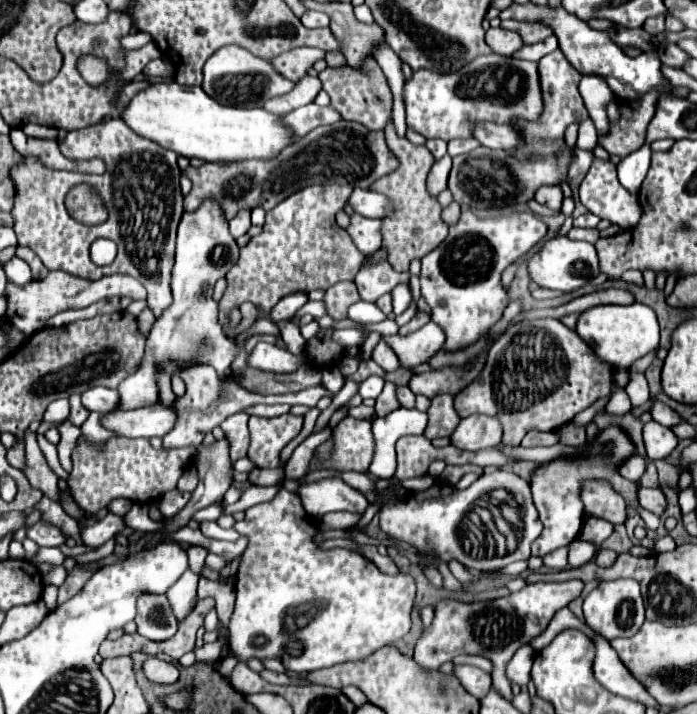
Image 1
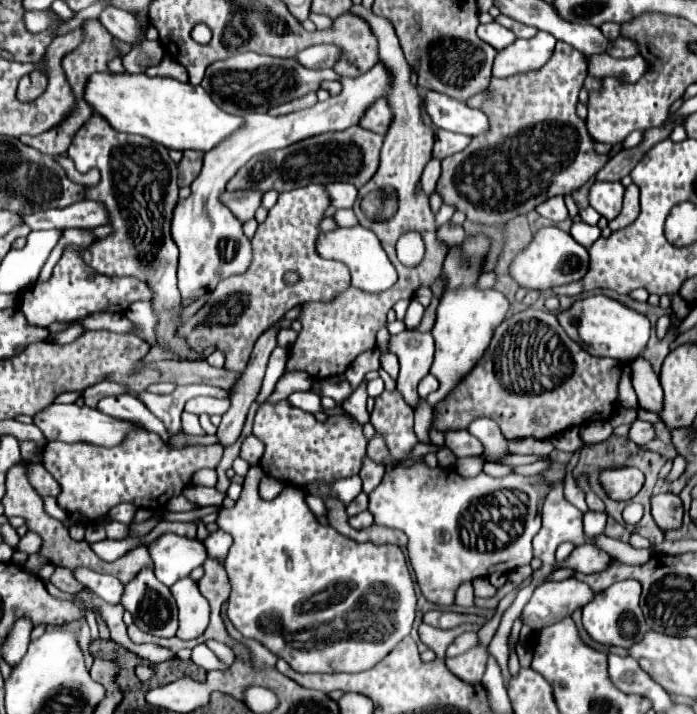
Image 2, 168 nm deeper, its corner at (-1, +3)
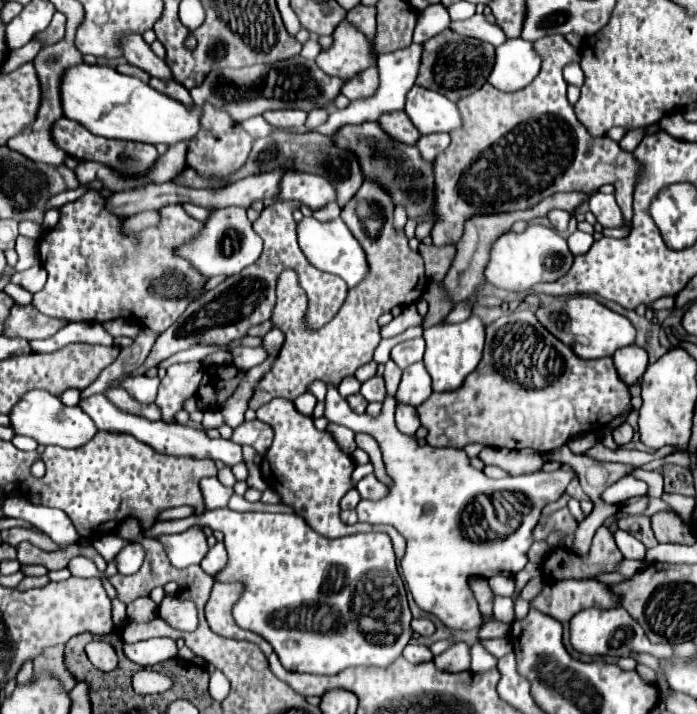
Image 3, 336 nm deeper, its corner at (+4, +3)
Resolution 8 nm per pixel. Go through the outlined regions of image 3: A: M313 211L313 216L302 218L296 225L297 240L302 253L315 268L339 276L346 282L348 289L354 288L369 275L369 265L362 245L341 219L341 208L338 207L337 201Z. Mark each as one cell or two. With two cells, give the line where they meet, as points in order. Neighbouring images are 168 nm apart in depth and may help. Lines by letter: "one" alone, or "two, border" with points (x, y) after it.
A: two, border (312, 217), (321, 221), (340, 217)

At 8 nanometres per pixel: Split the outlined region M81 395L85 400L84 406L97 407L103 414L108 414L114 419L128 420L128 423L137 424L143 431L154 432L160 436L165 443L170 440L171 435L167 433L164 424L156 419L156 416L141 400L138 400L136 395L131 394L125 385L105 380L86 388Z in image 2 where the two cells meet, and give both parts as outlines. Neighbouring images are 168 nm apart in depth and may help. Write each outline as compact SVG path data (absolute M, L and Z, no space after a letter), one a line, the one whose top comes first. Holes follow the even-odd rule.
M105 380L104 382L99 382L86 388L86 391L82 392L81 395L83 396L83 400L85 400L84 406L96 408L99 400L103 397L121 394L122 392L128 392L128 388L125 385Z
M129 391L105 396L99 400L96 407L103 414L108 414L114 419L128 420L128 423L139 425L143 431L154 432L165 443L170 440L171 435L167 433L164 424L156 419L156 416L145 407L141 400L138 400L136 395Z

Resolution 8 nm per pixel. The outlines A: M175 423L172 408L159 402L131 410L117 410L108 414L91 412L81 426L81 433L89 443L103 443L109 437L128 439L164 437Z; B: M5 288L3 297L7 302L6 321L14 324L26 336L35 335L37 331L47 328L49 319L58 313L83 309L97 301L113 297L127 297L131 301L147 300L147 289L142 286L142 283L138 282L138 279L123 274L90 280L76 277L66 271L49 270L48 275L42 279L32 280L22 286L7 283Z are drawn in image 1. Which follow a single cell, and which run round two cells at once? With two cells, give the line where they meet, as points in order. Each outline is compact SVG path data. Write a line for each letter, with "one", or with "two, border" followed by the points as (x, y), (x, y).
A: two, border (101, 414), (99, 423), (115, 435)
B: one

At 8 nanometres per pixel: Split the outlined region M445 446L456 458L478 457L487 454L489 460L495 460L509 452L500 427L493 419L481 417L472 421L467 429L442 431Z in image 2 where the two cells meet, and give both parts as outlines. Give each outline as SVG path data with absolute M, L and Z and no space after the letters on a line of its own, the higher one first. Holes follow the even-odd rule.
M486 417L475 419L466 430L473 437L480 440L489 460L500 458L510 450L510 448L505 448L508 443L503 433L500 432L500 427L493 419L487 419Z
M466 429L442 431L445 446L451 450L456 458L478 457L485 454L485 449L480 440L469 434Z

